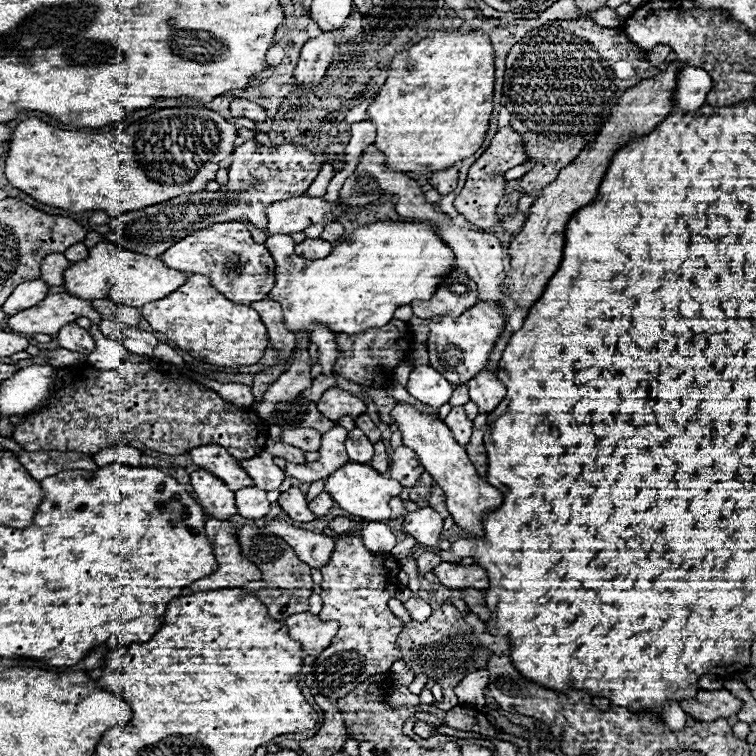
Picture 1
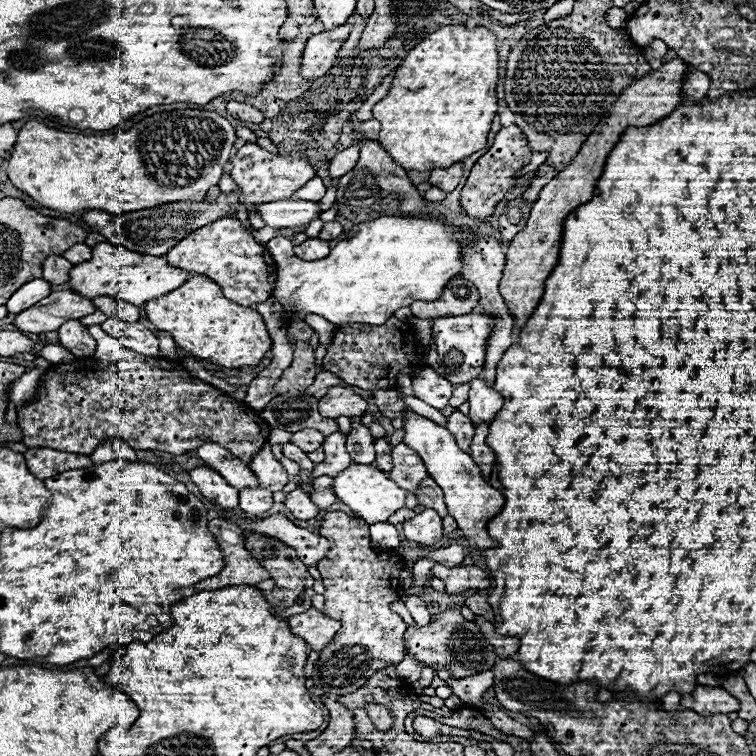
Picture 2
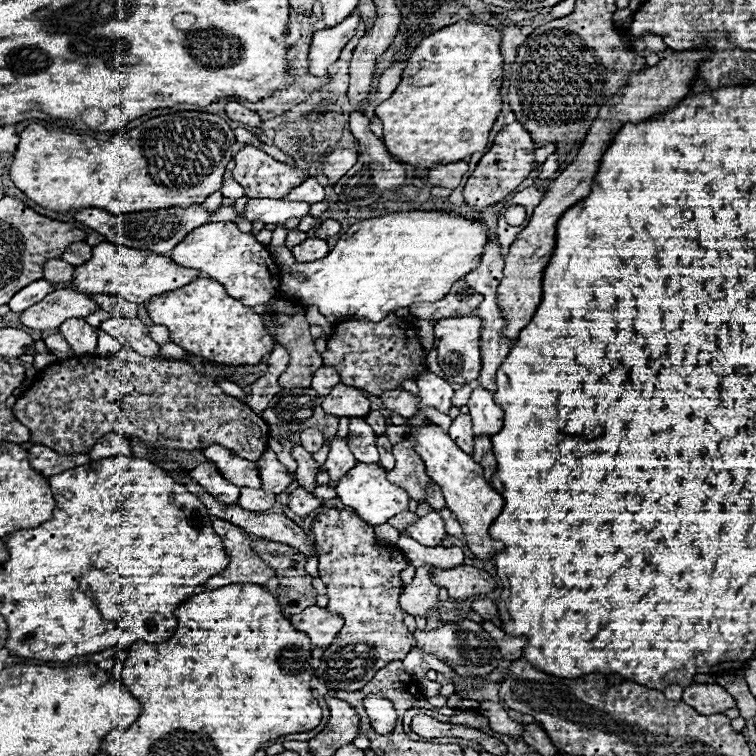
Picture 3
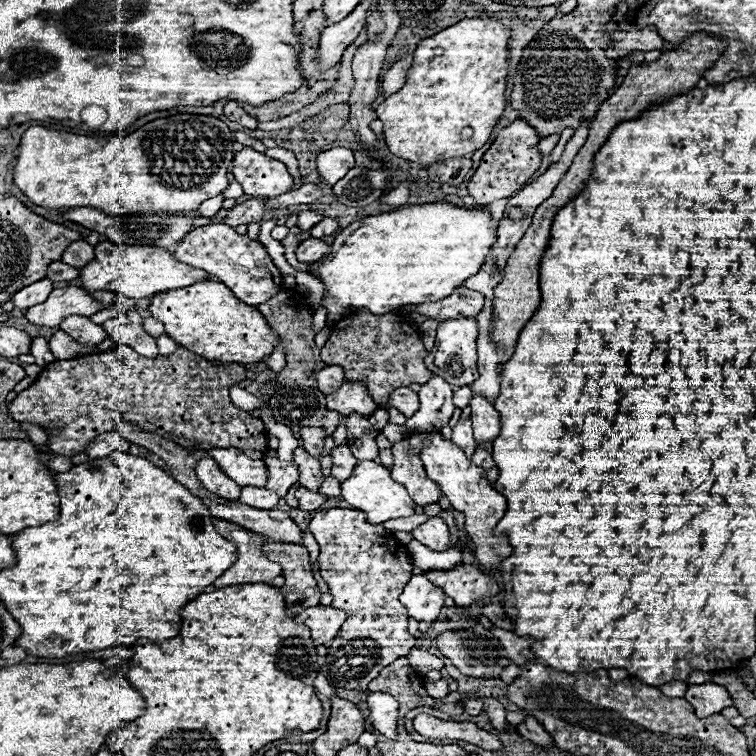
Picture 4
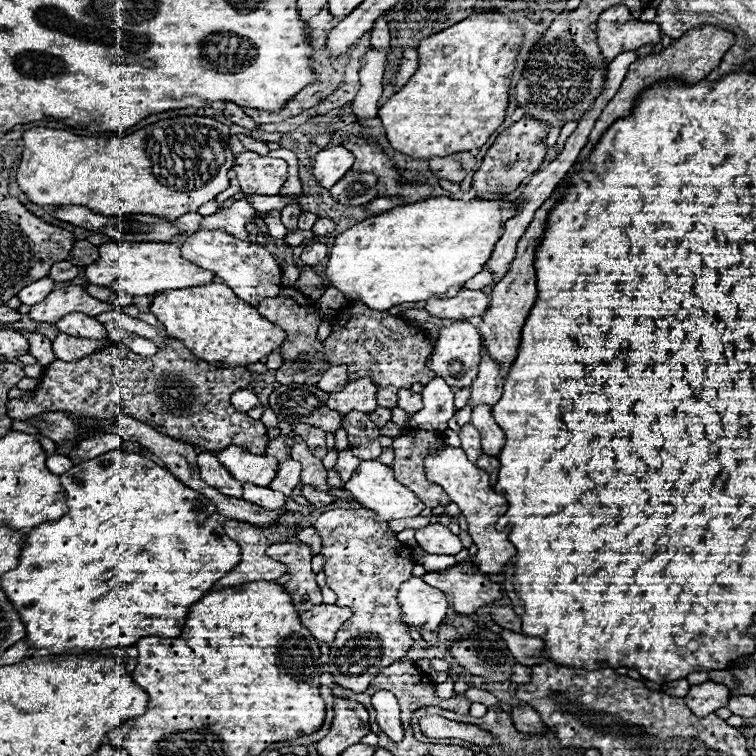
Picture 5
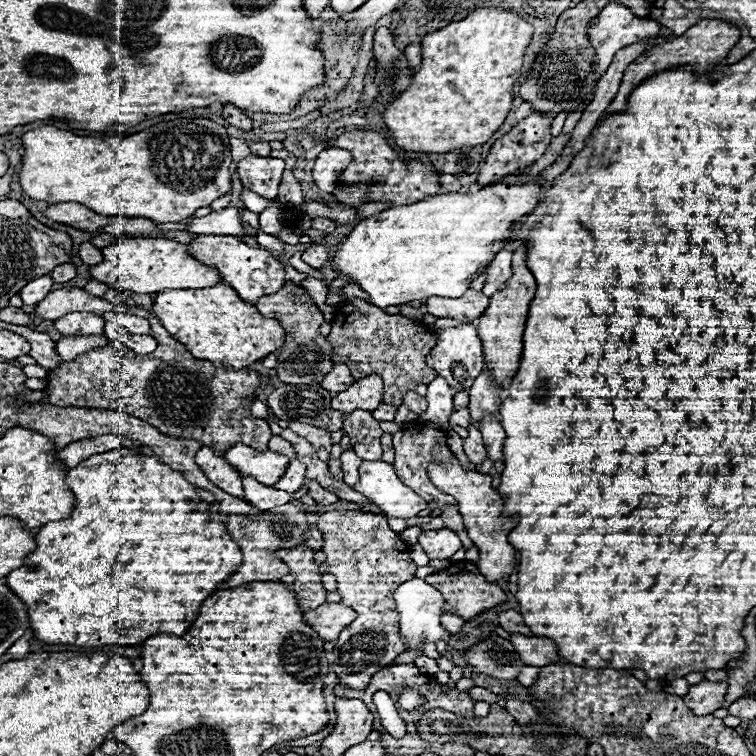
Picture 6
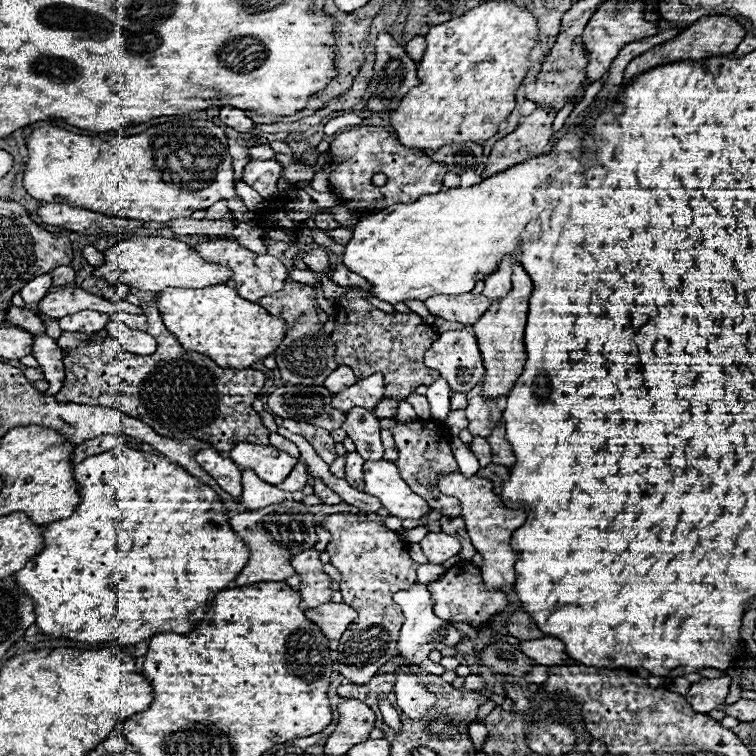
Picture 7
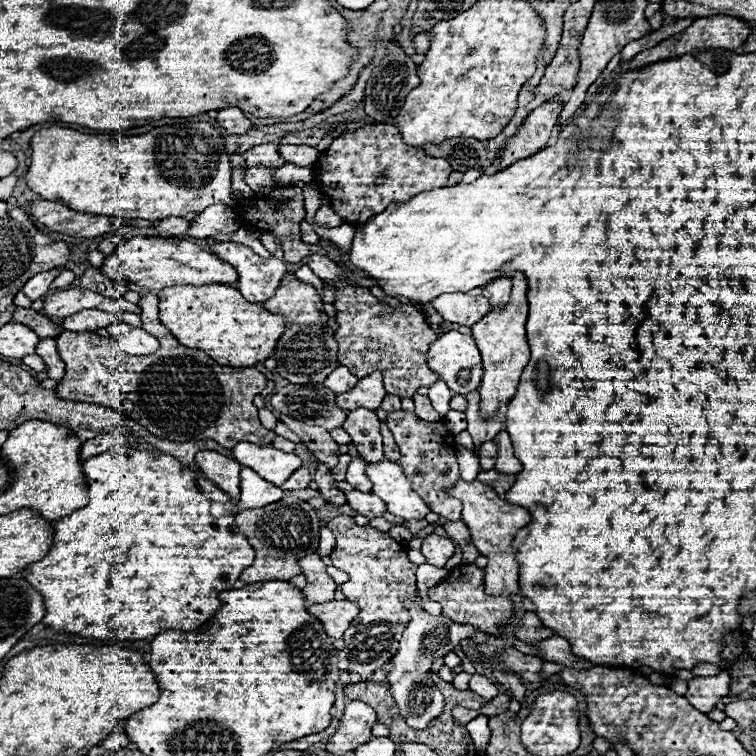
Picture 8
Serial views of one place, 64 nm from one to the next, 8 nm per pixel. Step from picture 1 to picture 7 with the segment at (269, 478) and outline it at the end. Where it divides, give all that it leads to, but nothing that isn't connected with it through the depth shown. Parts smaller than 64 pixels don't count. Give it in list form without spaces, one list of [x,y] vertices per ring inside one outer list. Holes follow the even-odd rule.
[[[298,462],[294,466],[294,472],[290,472],[290,476],[282,484],[278,484],[278,488],[288,490],[288,492],[296,492],[296,490],[302,490],[306,484],[308,484],[308,470],[302,462]]]

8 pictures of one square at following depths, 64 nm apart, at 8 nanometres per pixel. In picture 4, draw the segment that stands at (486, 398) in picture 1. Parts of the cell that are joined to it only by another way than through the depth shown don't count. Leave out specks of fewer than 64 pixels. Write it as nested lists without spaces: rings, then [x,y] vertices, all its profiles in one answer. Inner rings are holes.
[[[474,396],[470,402],[472,408],[472,428],[474,428],[474,438],[478,440],[478,444],[484,442],[494,442],[498,438],[500,432],[500,424],[498,424],[498,412],[494,410],[494,404],[484,400],[482,396]]]

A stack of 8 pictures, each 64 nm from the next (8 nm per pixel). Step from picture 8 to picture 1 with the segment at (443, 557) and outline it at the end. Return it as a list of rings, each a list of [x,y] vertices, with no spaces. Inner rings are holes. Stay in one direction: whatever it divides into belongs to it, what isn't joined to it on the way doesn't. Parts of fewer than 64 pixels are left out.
[[[428,506],[420,508],[404,518],[404,532],[406,536],[412,536],[418,544],[436,546],[442,532],[442,518],[436,510]]]

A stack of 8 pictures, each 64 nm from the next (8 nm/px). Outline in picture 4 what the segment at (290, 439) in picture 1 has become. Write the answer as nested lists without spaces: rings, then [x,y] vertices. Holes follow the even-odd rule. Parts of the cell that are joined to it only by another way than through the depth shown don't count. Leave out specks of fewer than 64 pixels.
[[[302,426],[298,432],[302,446],[306,448],[306,452],[310,452],[312,456],[320,458],[322,456],[322,446],[324,446],[324,430],[316,428],[316,426]]]

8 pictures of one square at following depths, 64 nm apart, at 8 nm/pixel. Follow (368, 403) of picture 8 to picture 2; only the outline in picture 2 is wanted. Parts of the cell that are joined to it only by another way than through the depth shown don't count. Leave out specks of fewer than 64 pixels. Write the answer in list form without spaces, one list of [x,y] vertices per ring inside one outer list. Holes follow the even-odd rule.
[[[332,386],[324,398],[320,398],[318,404],[322,416],[328,418],[338,418],[338,416],[348,416],[348,418],[360,418],[364,416],[368,402],[354,394],[346,386]]]

